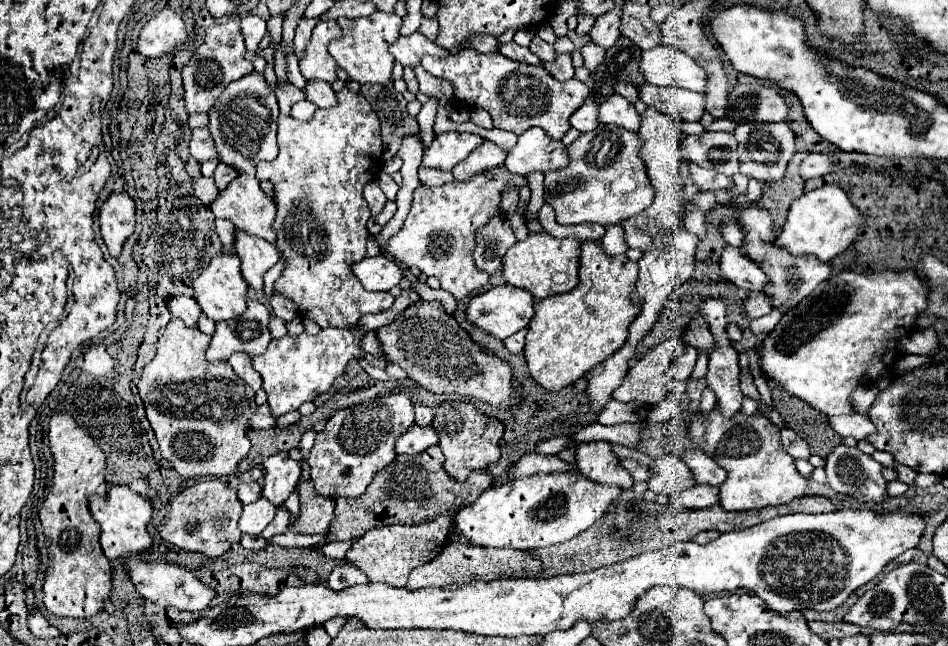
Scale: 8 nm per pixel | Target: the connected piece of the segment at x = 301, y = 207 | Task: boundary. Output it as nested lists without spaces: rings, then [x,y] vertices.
[[[343,88],[339,94],[339,104],[335,108],[329,108],[329,110],[317,110],[313,120],[309,122],[299,122],[291,116],[279,116],[279,130],[277,130],[277,146],[279,146],[279,154],[275,160],[271,162],[259,162],[257,164],[257,178],[259,180],[271,180],[275,184],[275,204],[277,204],[277,218],[275,218],[275,232],[277,232],[277,250],[281,252],[281,256],[287,260],[287,268],[285,272],[281,274],[281,278],[275,282],[275,290],[289,296],[297,306],[299,306],[299,314],[303,318],[311,318],[315,320],[321,328],[331,328],[331,326],[337,326],[337,328],[347,328],[347,326],[353,326],[357,324],[357,320],[365,314],[371,314],[371,312],[383,312],[387,308],[391,308],[393,304],[393,296],[389,292],[369,292],[365,290],[357,276],[353,274],[351,266],[355,262],[361,262],[365,258],[365,242],[367,242],[367,220],[369,220],[369,208],[367,208],[367,202],[363,200],[363,184],[371,182],[373,178],[373,172],[377,168],[381,168],[383,164],[383,144],[381,144],[381,136],[379,136],[379,118],[377,114],[371,110],[371,106],[367,104],[367,100],[361,96],[361,94],[353,94],[349,92],[349,88]]]

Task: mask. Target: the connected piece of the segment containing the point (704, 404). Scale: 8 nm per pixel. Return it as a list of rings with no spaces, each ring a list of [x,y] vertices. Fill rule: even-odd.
[[[707,386],[705,390],[703,390],[703,396],[701,396],[701,406],[699,406],[699,410],[703,412],[703,414],[707,414],[707,412],[711,412],[713,408],[715,408],[715,404],[717,404],[717,400],[715,400],[715,394],[711,392],[711,388]]]

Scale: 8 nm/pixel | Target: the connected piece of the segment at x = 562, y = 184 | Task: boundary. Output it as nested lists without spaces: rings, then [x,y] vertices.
[[[599,124],[593,132],[583,132],[569,146],[571,164],[545,174],[545,202],[553,206],[559,224],[617,224],[637,216],[651,206],[655,190],[647,180],[647,166],[641,156],[639,132],[613,124]]]

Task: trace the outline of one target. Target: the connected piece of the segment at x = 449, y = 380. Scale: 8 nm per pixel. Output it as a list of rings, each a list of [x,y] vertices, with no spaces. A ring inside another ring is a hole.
[[[419,300],[411,304],[403,316],[397,316],[389,326],[379,328],[379,340],[387,360],[397,362],[411,380],[433,394],[475,396],[499,408],[517,408],[519,404],[519,396],[511,390],[511,368],[507,362],[501,362],[475,346],[455,318],[445,314],[435,302]]]

